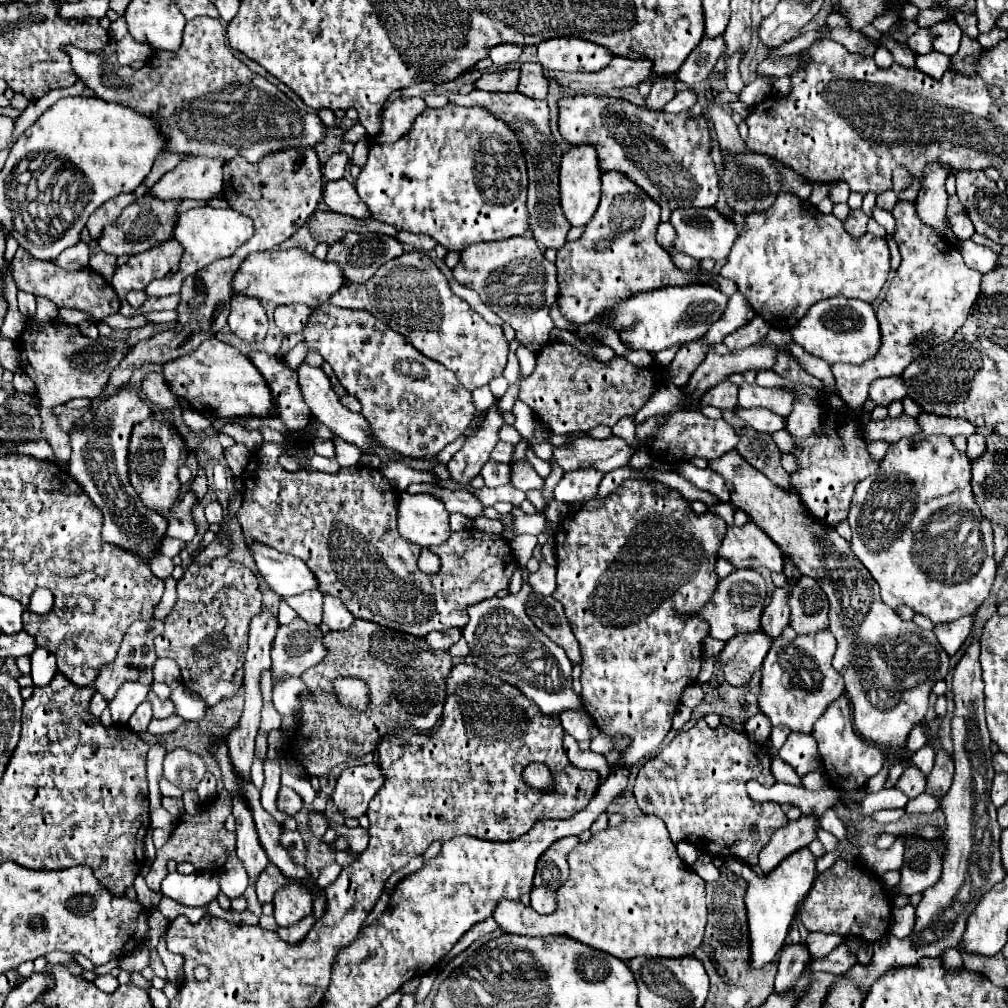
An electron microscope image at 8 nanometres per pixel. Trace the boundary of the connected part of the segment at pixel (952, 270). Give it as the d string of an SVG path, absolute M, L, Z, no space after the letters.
M897 202L893 208L897 222L895 242L901 250L901 266L891 280L885 300L877 308L877 320L881 328L881 346L877 356L869 358L861 366L833 364L833 376L837 394L849 408L861 408L869 396L869 384L877 378L901 374L913 360L949 340L957 328L969 316L969 308L979 296L981 274L971 270L953 244L941 240L937 232L917 220L913 202Z

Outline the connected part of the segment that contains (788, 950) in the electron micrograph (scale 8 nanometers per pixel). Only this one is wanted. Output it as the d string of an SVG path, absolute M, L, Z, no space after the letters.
M803 944L785 946L779 956L779 970L775 976L775 992L791 990L797 984L797 980L801 978L809 958L811 956Z

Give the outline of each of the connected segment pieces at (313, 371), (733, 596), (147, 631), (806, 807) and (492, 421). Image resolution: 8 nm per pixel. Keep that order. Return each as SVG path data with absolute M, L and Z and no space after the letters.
M299 364L297 376L299 376L297 382L299 382L299 388L301 388L303 400L309 406L313 418L317 418L321 424L325 424L335 436L341 436L347 442L355 442L361 450L367 452L369 450L369 442L371 442L369 424L365 424L365 418L361 414L353 414L345 406L341 406L337 394L331 388L331 382L329 382L327 374L321 368L315 368L315 366L309 366L309 364Z
M733 570L727 578L719 580L711 600L699 610L699 618L709 624L709 636L717 640L731 640L739 632L755 632L761 626L761 612L763 612L763 598L767 596L767 586L763 576L757 570Z
M137 620L135 624L131 624L127 630L125 630L125 636L123 636L123 642L121 642L121 648L117 652L117 658L103 666L99 670L99 676L95 680L95 688L107 698L111 700L117 692L117 688L123 684L123 682L139 682L139 684L145 684L145 686L151 686L153 682L153 664L157 660L157 654L155 654L155 648L153 648L153 640L155 636L159 636L163 632L163 622L161 620Z
M751 780L747 784L747 792L753 800L775 800L777 804L795 804L801 808L803 814L813 814L820 818L823 813L831 809L839 801L839 792L834 788L823 788L819 792L801 788L801 786L793 786L793 784L785 784L785 782L777 782L773 788L765 788L759 782Z
M499 400L493 402L481 426L465 440L463 448L447 464L447 470L451 472L451 480L461 484L471 482L481 472L483 464L489 460L493 446L499 442L499 430L505 424L503 412L499 410L497 402Z

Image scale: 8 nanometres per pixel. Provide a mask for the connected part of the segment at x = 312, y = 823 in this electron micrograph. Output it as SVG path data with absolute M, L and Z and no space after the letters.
M309 814L307 826L315 834L315 838L321 838L325 834L325 830L329 828L329 820L325 818L325 814Z

